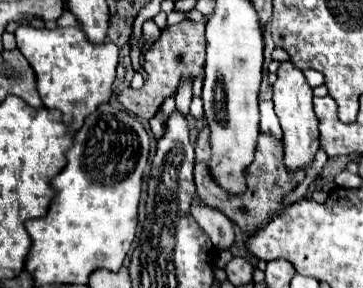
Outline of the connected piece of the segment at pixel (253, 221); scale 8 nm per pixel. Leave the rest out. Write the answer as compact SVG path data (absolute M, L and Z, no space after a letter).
M205 127L195 143L195 185L197 185L197 193L199 197L211 205L217 207L221 213L225 213L233 223L237 223L245 233L253 233L257 231L263 223L267 223L281 207L283 207L283 197L287 193L291 193L305 177L305 171L297 171L293 177L285 171L283 167L283 143L281 141L273 141L273 137L261 133L259 135L259 143L257 143L257 151L255 151L255 161L251 163L251 167L247 169L247 191L243 195L229 195L225 191L221 191L221 187L217 187L213 183L213 177L207 169L209 163L209 155L211 155L211 147L209 147L209 129Z

